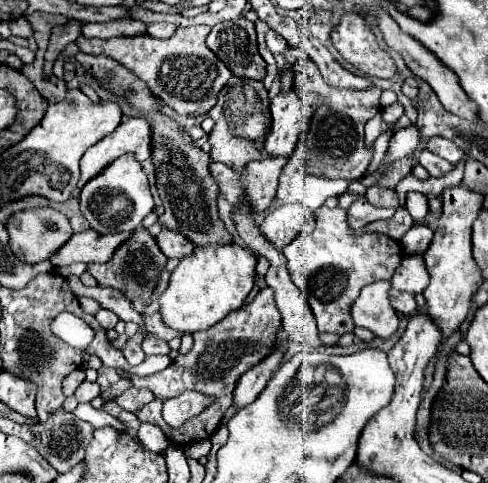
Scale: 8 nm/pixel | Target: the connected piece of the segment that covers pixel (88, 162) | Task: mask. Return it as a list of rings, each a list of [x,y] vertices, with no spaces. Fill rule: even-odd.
[[[127,118],[117,126],[117,130],[111,136],[105,136],[101,142],[91,146],[83,158],[81,158],[81,182],[77,184],[77,190],[73,190],[71,198],[77,198],[81,192],[81,186],[89,182],[89,178],[95,178],[109,166],[109,162],[117,160],[123,154],[133,154],[137,162],[143,162],[151,154],[151,130],[149,124],[143,118]]]

